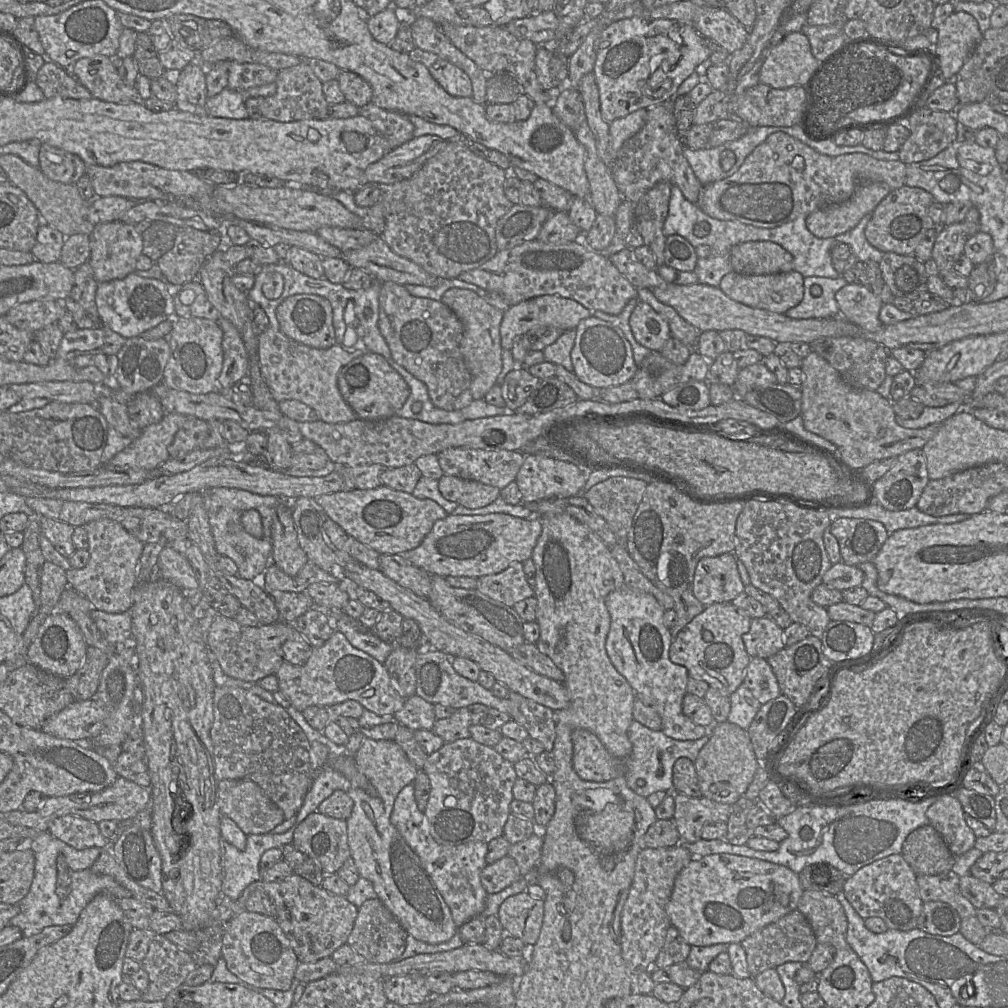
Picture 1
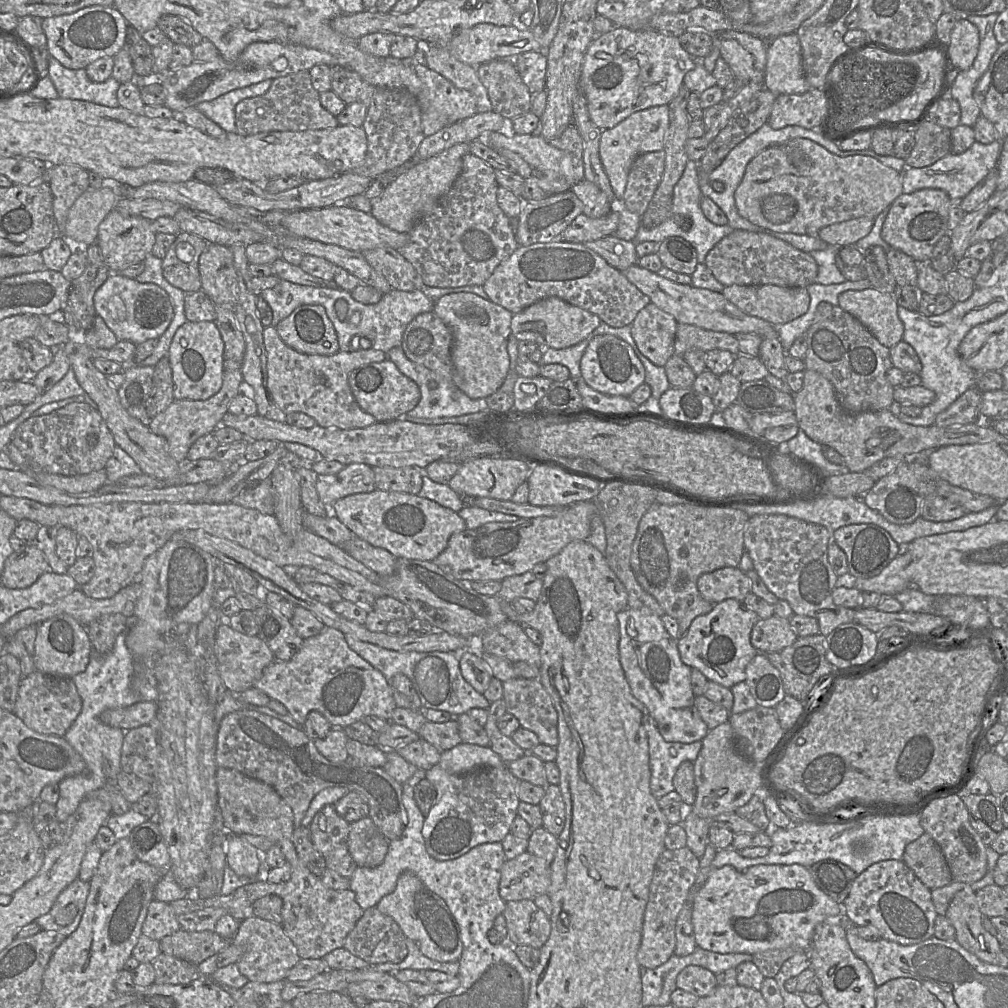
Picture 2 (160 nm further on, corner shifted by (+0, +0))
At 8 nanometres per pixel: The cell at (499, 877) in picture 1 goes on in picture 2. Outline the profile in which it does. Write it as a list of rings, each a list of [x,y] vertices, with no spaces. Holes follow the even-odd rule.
[[[525,851],[502,865],[499,894],[505,902],[533,901],[538,895],[547,893],[550,883],[550,863]]]

